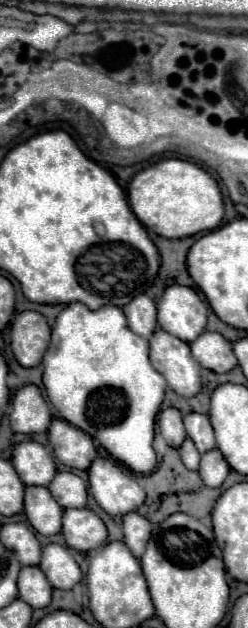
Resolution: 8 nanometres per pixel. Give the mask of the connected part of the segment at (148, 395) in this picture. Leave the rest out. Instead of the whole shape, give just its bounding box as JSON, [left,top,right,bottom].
[43,304,167,474]

